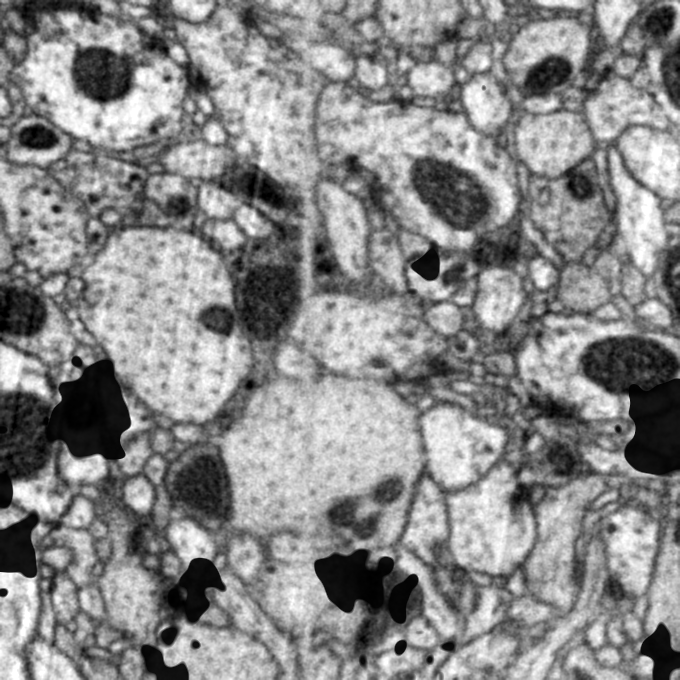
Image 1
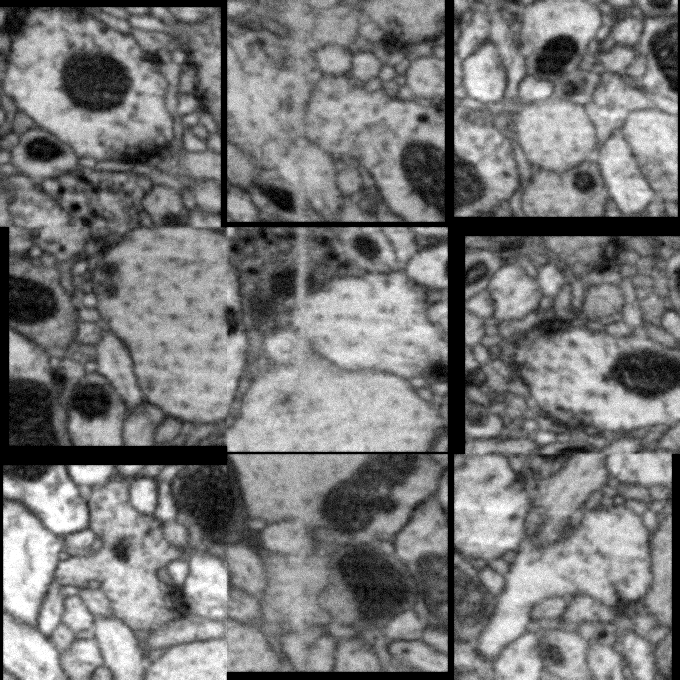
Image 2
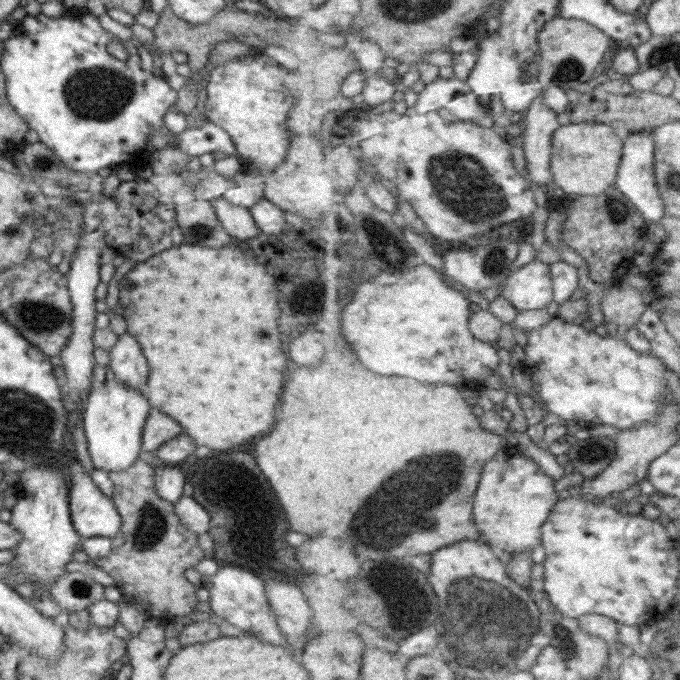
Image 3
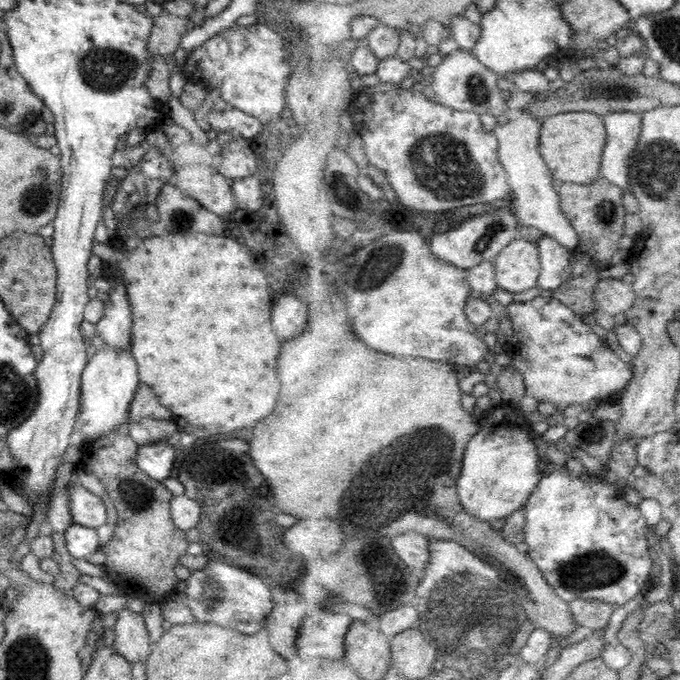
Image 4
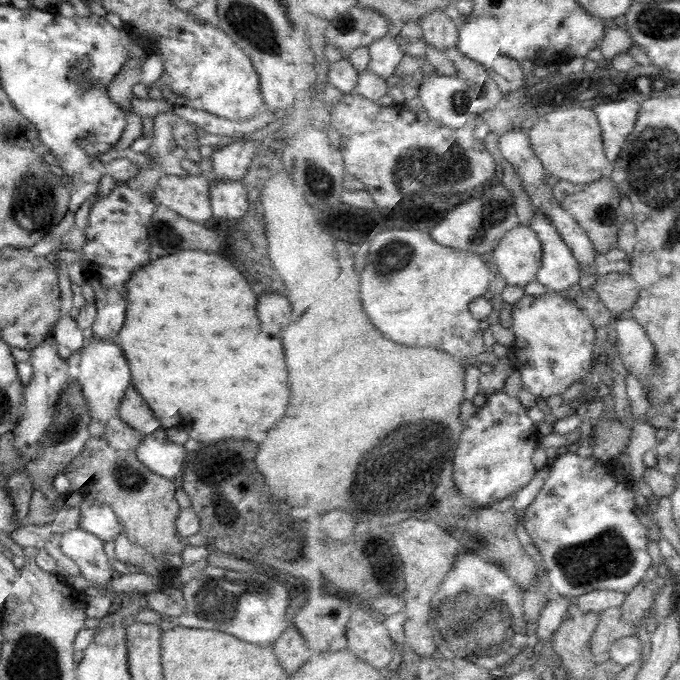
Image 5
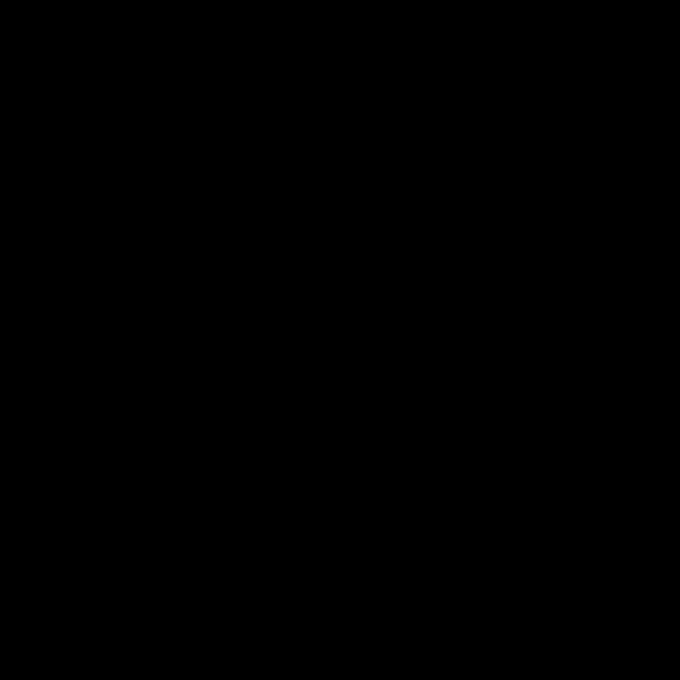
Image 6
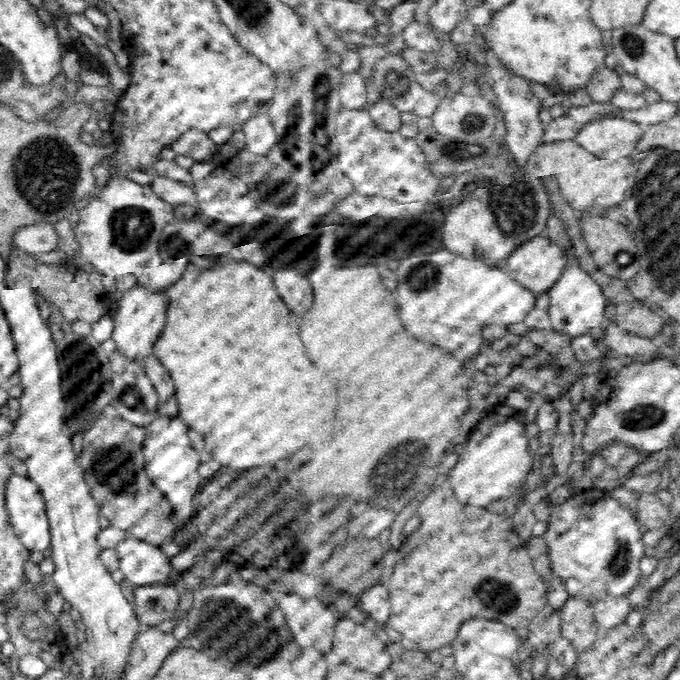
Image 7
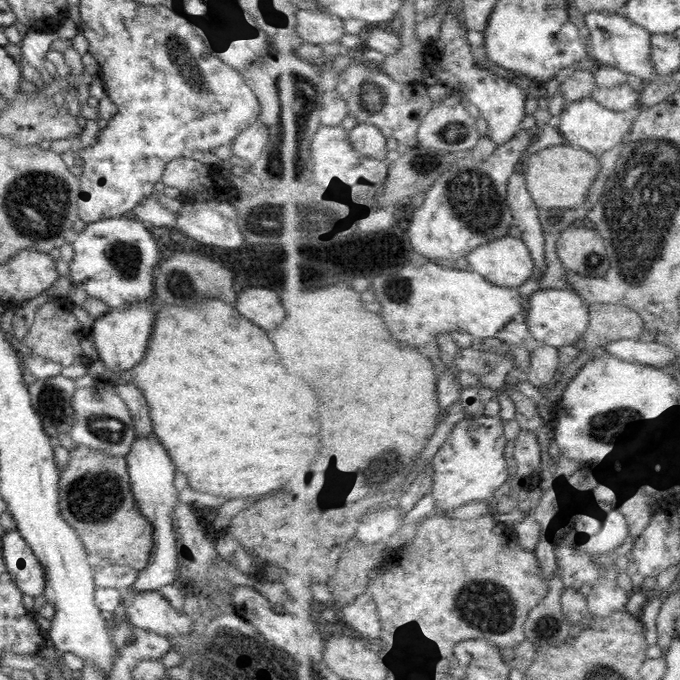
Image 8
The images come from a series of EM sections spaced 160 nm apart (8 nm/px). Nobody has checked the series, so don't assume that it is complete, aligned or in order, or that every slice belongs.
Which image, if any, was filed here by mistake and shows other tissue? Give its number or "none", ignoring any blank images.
none

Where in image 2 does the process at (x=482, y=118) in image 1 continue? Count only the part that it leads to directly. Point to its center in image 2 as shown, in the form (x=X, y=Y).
(x=485, y=81)

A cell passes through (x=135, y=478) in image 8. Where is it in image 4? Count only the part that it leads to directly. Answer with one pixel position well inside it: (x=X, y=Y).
(x=156, y=460)

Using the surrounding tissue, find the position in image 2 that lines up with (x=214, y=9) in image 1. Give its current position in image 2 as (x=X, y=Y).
(x=208, y=16)

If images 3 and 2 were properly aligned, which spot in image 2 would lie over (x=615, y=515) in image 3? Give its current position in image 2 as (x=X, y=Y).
(x=584, y=503)

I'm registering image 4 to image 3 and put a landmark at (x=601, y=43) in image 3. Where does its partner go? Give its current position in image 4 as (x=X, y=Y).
(x=613, y=21)

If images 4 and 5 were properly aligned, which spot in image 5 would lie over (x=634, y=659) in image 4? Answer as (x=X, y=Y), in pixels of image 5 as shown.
(x=637, y=654)

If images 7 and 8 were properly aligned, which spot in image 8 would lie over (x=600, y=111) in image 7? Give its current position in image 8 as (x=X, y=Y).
(x=581, y=110)

